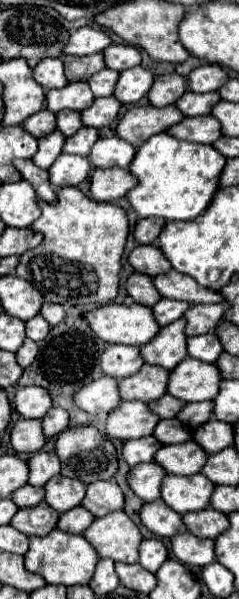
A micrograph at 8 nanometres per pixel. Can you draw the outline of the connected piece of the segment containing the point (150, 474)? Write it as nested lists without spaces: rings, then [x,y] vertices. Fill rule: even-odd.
[[[156,463],[136,465],[128,471],[126,481],[130,489],[142,499],[142,501],[154,501],[160,497],[160,483],[166,473]]]

